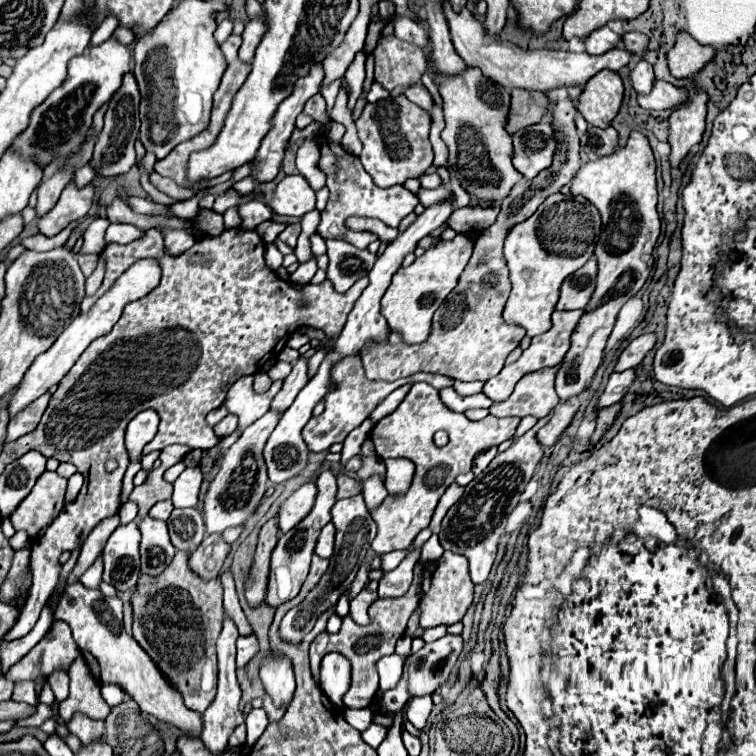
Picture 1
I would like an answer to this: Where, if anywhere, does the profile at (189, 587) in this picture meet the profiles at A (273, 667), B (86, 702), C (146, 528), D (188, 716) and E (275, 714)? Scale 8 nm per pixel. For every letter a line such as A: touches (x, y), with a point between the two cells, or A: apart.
A: apart
B: apart
C: touches (162, 571)
D: touches (164, 675)
E: apart

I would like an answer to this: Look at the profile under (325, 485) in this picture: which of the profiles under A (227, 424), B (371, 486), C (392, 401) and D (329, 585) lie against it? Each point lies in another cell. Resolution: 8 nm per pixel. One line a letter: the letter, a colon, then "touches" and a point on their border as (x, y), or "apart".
A: apart
B: apart
C: apart
D: touches (330, 510)

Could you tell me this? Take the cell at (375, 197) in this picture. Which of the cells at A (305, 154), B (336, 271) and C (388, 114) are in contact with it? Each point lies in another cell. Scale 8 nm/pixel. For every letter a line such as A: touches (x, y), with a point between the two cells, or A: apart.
A: touches (320, 165)
B: touches (347, 241)
C: touches (373, 179)

